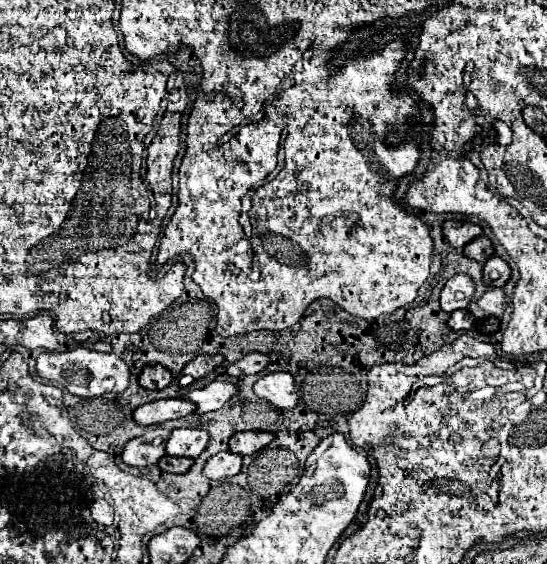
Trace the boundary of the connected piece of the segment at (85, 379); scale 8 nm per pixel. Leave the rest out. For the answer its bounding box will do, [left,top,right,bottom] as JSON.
[37,348,131,398]

